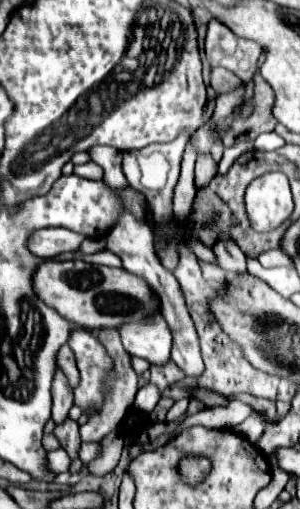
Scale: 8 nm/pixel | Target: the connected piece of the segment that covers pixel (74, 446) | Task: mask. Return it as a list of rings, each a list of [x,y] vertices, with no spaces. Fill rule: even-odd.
[[[69,416],[55,428],[55,436],[59,438],[61,446],[69,452],[71,458],[77,458],[77,450],[79,450],[79,444],[81,444],[81,438],[79,438],[79,422],[77,420],[71,420]]]

